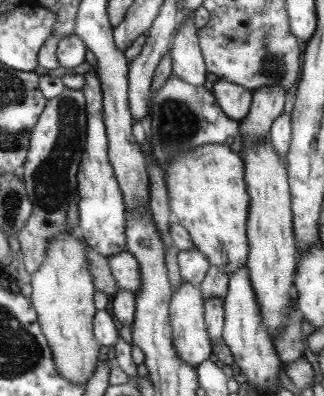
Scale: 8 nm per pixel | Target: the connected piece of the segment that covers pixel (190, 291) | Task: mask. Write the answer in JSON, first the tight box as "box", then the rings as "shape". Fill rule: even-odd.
{"box":[171,281,213,366],"shape":[[[183,281],[171,305],[173,341],[185,363],[199,366],[213,352],[205,319],[204,295],[198,285]]]}

